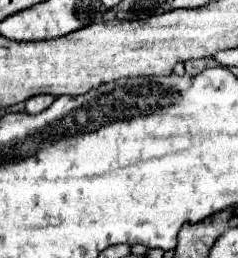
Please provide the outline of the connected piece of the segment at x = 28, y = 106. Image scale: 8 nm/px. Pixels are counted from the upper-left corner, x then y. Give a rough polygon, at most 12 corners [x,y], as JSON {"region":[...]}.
{"region":[[35,96],[25,102],[29,114],[49,108],[53,96]]}

